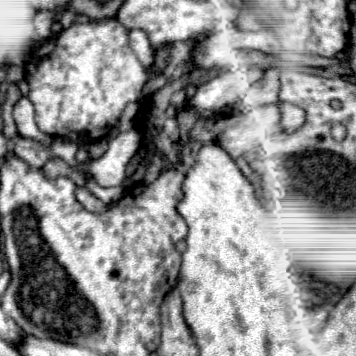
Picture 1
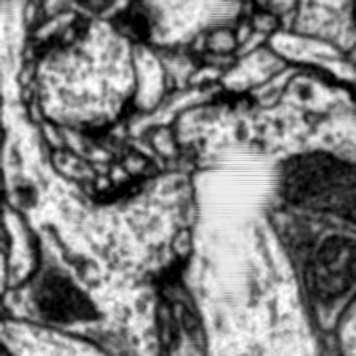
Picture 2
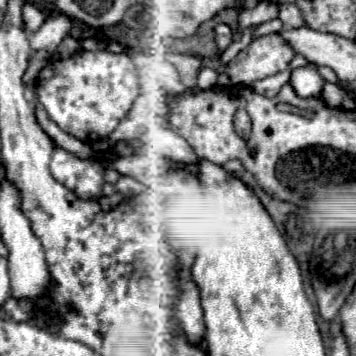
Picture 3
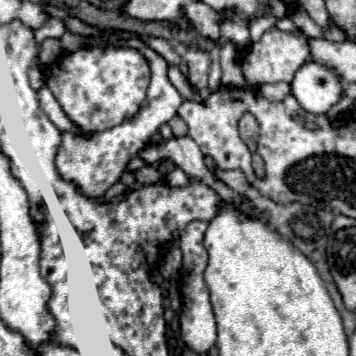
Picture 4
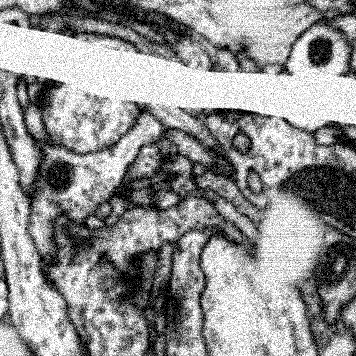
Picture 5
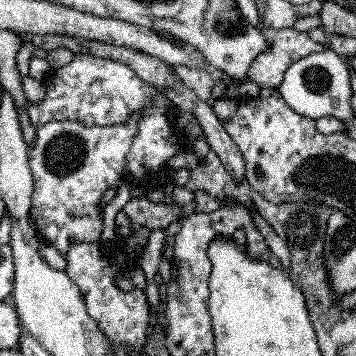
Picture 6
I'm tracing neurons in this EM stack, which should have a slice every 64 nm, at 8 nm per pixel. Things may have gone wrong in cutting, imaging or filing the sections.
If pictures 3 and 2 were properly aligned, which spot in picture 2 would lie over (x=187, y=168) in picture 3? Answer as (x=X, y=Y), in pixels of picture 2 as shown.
(x=187, y=175)

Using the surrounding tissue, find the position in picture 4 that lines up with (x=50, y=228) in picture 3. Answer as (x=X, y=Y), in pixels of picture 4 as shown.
(x=48, y=232)

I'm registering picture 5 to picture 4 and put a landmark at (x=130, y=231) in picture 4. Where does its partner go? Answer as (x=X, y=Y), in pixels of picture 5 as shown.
(x=117, y=251)

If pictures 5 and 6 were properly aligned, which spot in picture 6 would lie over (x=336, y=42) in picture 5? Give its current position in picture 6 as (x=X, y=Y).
(x=330, y=73)

